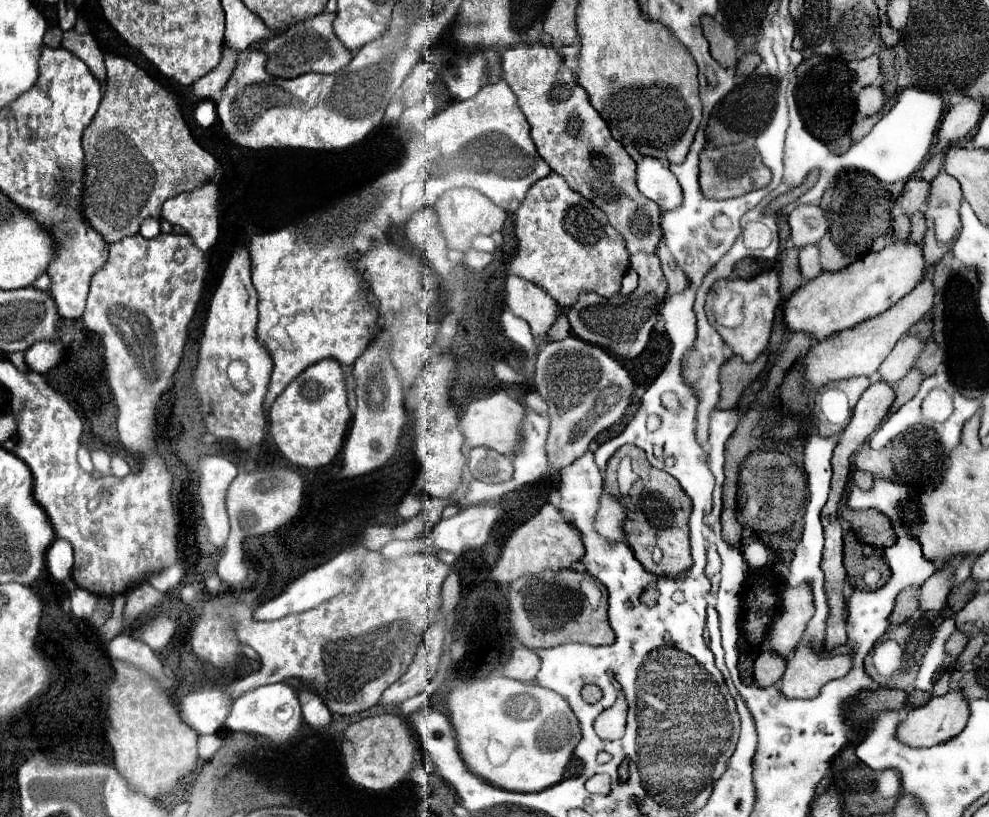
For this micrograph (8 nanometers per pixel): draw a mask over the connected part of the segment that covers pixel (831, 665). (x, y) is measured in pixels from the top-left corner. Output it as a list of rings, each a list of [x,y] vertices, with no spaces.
[[[801,644],[793,658],[787,662],[787,670],[779,682],[785,698],[815,698],[823,684],[841,678],[851,668],[851,656],[829,656],[817,658],[807,644]]]

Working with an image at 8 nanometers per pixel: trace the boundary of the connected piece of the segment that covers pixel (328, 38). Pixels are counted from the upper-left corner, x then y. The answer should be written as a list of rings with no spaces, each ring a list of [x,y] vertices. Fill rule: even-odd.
[[[321,12],[305,22],[299,22],[295,26],[289,26],[289,30],[275,34],[273,38],[261,42],[261,52],[267,56],[267,72],[275,78],[297,78],[307,72],[319,72],[319,74],[333,74],[349,64],[351,54],[337,42],[337,36],[333,40],[333,14]]]

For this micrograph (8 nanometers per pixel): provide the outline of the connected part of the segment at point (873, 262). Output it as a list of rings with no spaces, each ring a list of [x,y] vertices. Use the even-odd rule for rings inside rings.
[[[891,242],[881,252],[869,252],[839,272],[823,272],[795,290],[793,296],[785,300],[783,320],[791,332],[805,332],[821,342],[889,310],[921,282],[923,272],[925,264],[919,244]]]

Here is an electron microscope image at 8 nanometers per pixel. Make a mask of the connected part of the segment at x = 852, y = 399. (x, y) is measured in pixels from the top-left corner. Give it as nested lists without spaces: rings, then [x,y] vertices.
[[[849,378],[849,380],[841,380],[841,382],[831,382],[827,388],[839,388],[847,394],[849,398],[849,408],[853,408],[859,400],[859,396],[869,388],[869,378]]]

